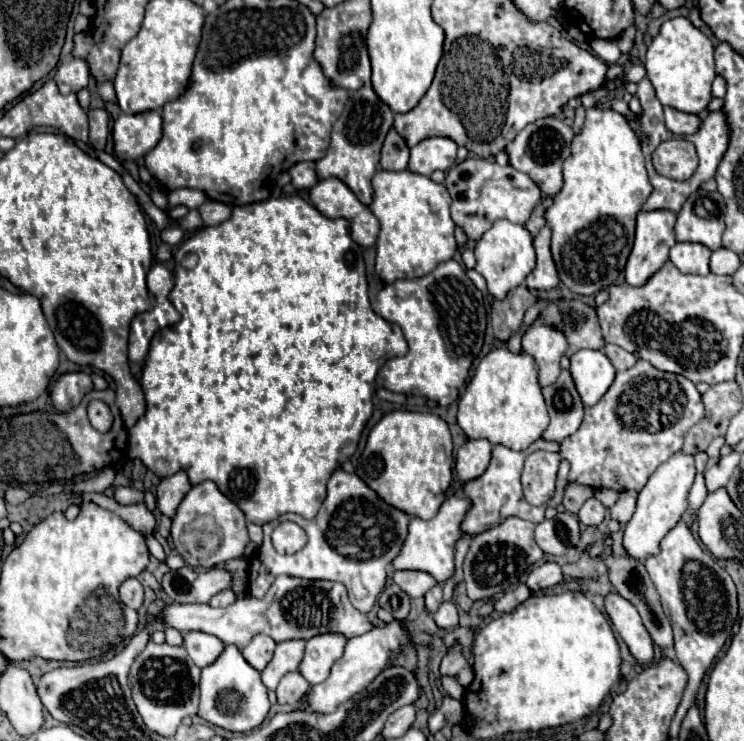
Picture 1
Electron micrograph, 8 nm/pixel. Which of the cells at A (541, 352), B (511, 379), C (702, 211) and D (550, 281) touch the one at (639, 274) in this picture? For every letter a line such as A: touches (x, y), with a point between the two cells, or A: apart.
A: apart
B: apart
C: touches (674, 229)
D: apart

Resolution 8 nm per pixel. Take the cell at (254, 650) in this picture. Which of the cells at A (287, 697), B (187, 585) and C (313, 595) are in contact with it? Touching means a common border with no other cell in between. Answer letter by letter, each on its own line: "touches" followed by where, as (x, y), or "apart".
A: apart
B: apart
C: touches (260, 633)

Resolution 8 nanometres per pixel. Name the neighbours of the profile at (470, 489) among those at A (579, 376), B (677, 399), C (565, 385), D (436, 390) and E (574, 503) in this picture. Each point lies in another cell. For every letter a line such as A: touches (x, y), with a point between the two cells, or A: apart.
A: apart
B: touches (568, 468)
C: touches (550, 440)
D: apart
E: touches (563, 492)

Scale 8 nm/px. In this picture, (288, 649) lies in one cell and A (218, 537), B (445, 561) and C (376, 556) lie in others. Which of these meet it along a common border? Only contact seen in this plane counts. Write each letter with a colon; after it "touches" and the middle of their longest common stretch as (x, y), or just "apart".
A: apart
B: apart
C: apart

